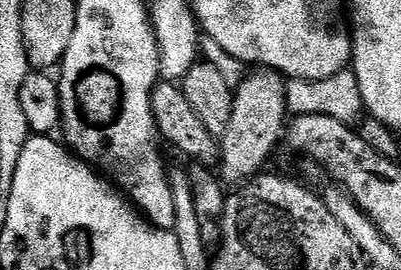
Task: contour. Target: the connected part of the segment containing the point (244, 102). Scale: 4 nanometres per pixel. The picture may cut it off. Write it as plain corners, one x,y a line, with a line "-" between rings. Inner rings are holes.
258,69
253,73
255,75
248,76
242,84
237,84
232,117
220,136
220,175
223,180
231,179
234,185
257,176
265,168
262,166
269,161
278,138
281,135
283,138
284,124
288,119
283,76
269,69

